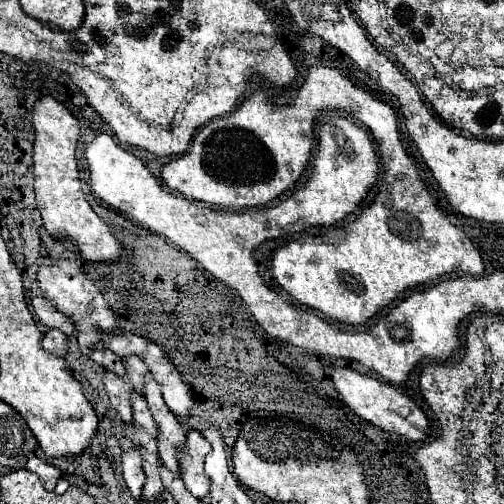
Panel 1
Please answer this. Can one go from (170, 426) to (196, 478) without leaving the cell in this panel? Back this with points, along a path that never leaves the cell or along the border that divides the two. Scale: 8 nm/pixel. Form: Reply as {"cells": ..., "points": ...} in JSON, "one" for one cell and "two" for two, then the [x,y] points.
{"cells":"two","points":[[181,478],[181,469],[179,466],[178,453],[181,450],[183,450],[184,447],[186,447],[187,445],[187,428]]}

